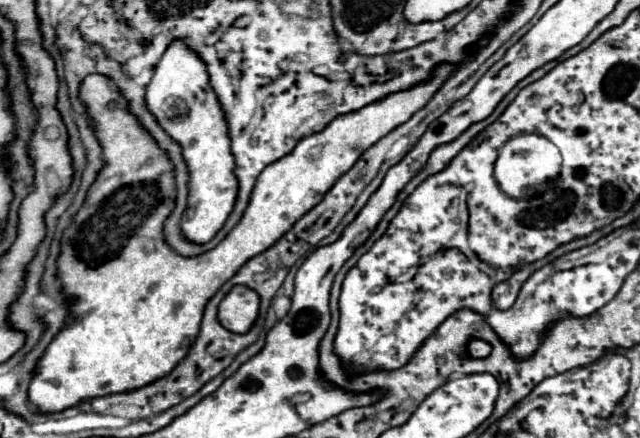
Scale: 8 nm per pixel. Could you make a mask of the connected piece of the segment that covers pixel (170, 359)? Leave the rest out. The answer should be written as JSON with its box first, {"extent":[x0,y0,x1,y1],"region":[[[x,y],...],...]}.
{"extent":[27,67,455,413],"region":[[[437,67],[437,75],[433,75],[429,83],[421,83],[421,87],[413,87],[413,91],[387,95],[385,99],[371,103],[361,111],[339,115],[321,133],[299,141],[289,155],[261,171],[251,191],[247,209],[243,211],[239,223],[229,231],[229,235],[213,251],[193,259],[181,259],[181,255],[169,251],[161,239],[161,223],[173,209],[173,167],[169,167],[169,159],[165,159],[165,153],[157,147],[157,143],[153,143],[153,139],[141,131],[137,119],[127,113],[129,109],[125,99],[117,89],[111,87],[109,79],[103,75],[87,75],[79,87],[79,99],[87,107],[91,129],[101,145],[103,169],[97,173],[97,179],[87,191],[83,207],[75,213],[61,237],[57,281],[65,301],[69,303],[69,315],[35,365],[27,389],[29,403],[35,407],[35,411],[57,413],[75,407],[85,399],[127,393],[169,375],[169,371],[187,355],[189,341],[193,343],[197,337],[205,303],[215,295],[215,291],[219,291],[219,287],[231,279],[249,259],[263,253],[277,239],[281,239],[297,219],[321,203],[335,181],[347,173],[373,143],[377,143],[397,125],[405,123],[415,111],[425,107],[431,95],[453,71],[455,67]]]}

